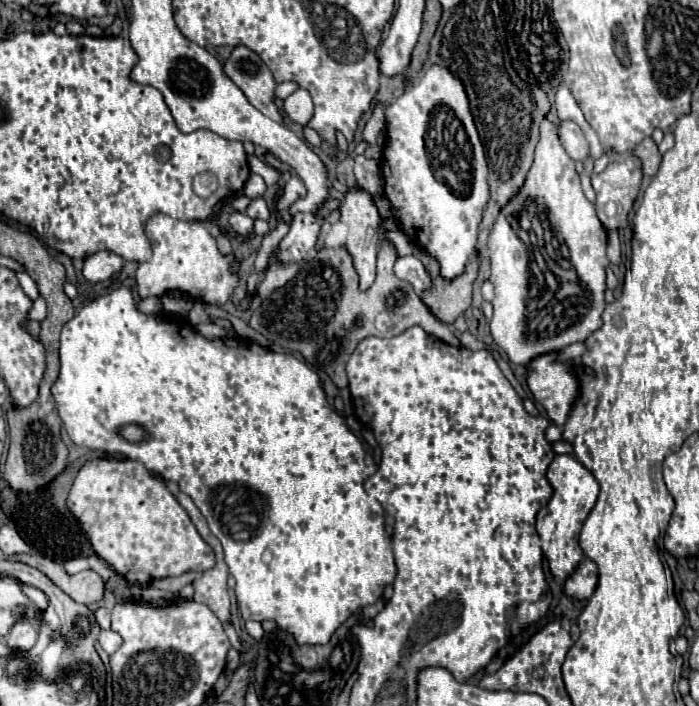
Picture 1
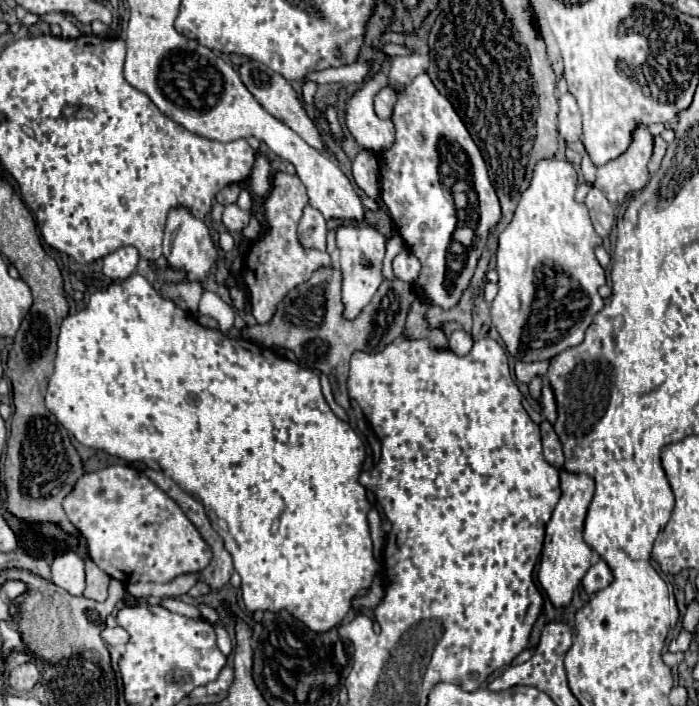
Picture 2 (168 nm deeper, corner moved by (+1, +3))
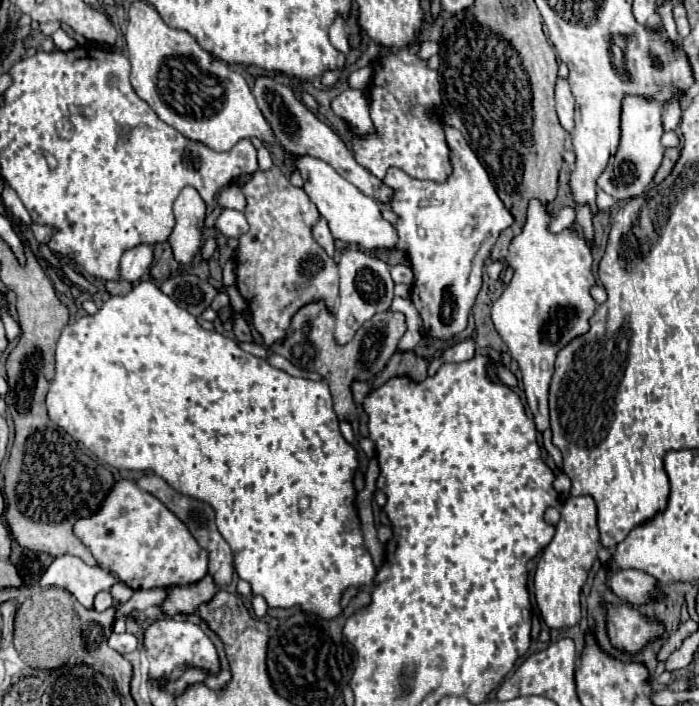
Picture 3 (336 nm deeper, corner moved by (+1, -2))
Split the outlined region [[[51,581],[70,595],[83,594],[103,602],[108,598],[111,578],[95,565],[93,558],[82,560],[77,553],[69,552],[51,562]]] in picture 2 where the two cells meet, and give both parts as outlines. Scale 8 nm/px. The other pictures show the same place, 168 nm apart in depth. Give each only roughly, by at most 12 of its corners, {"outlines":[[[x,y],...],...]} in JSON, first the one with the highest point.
{"outlines":[[[77,553],[51,562],[51,581],[70,595],[83,594],[85,560]],[[85,559],[87,599],[103,602],[109,594],[111,578]]]}

